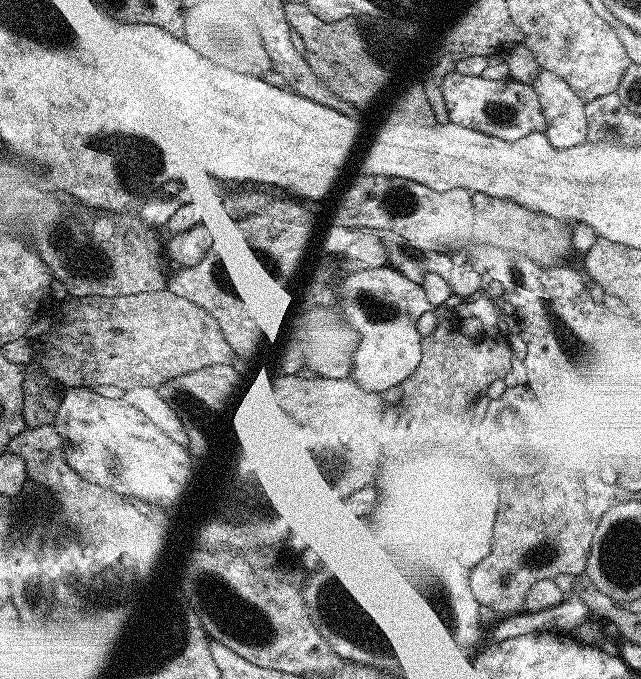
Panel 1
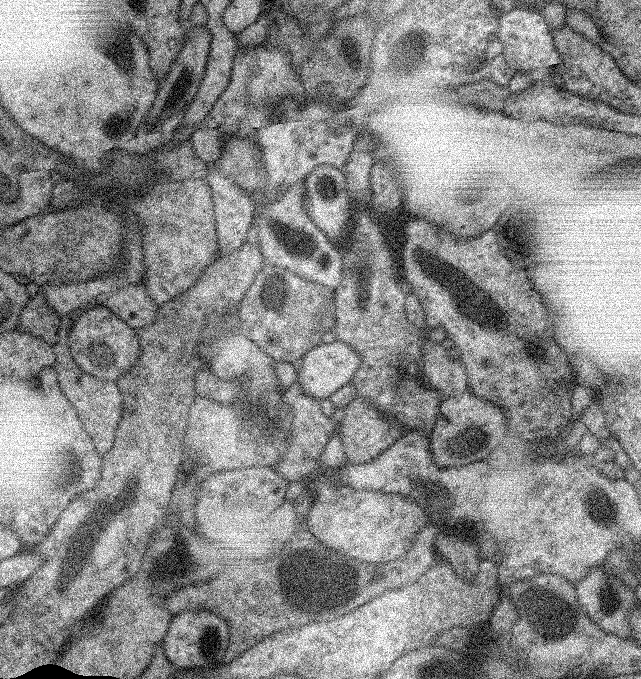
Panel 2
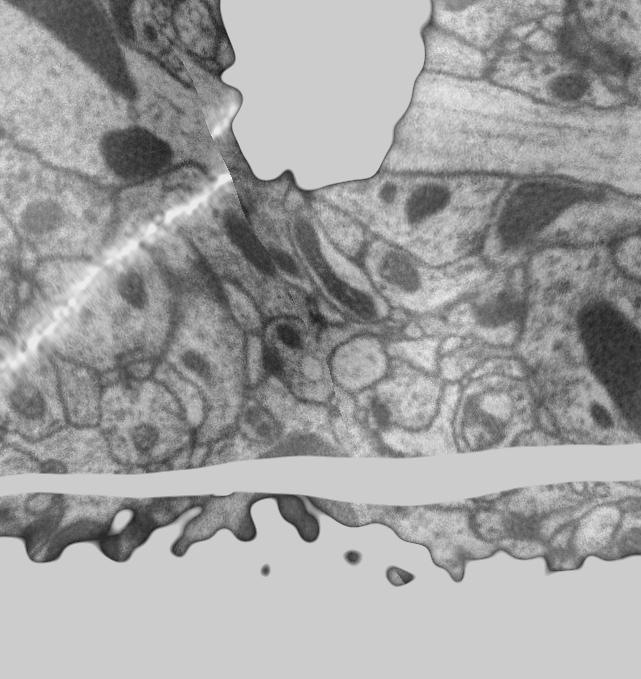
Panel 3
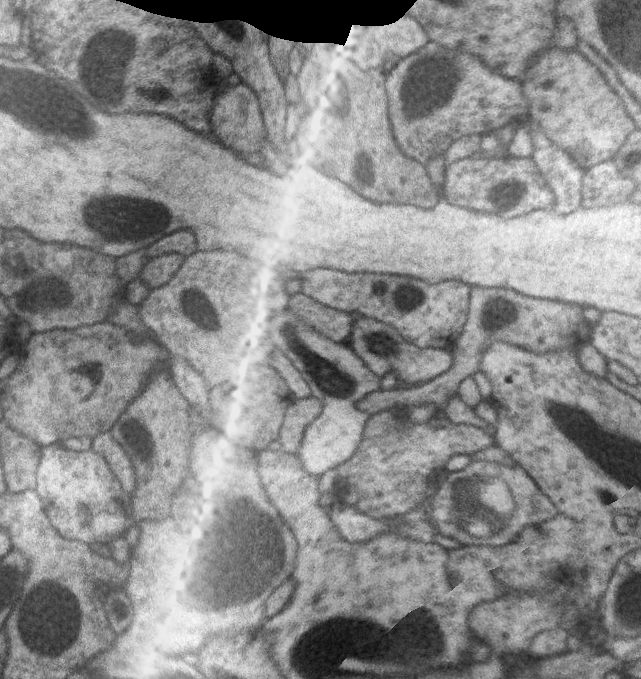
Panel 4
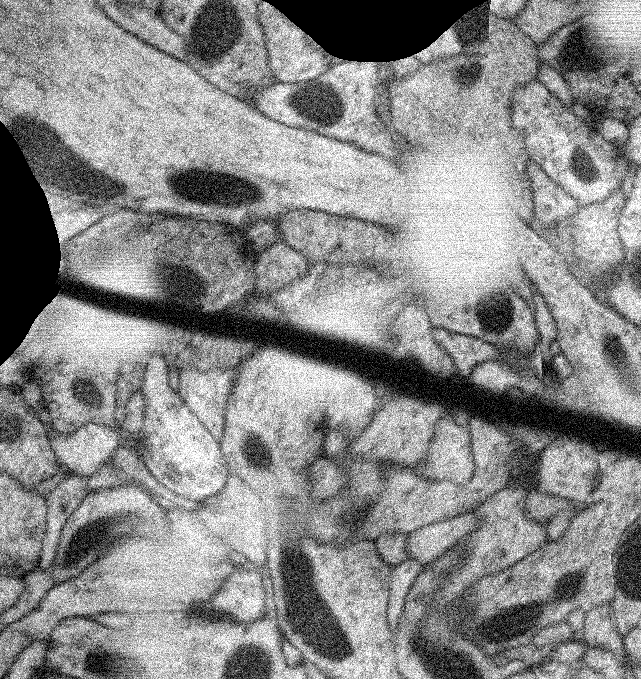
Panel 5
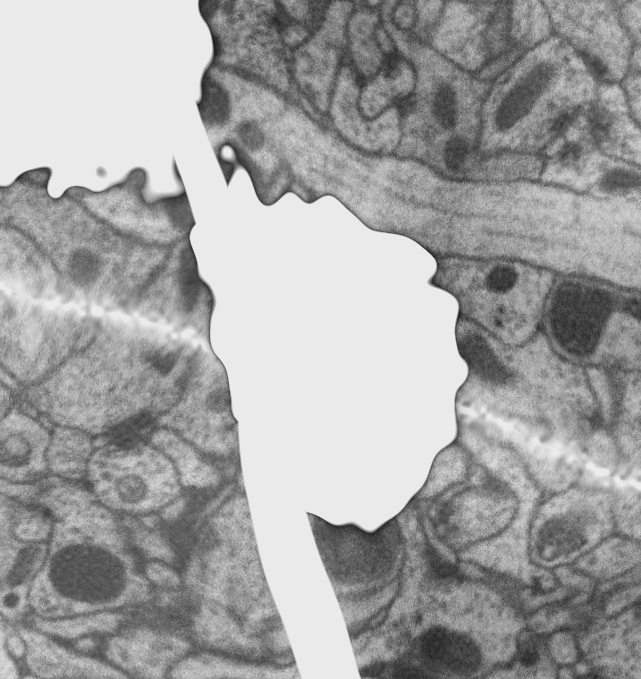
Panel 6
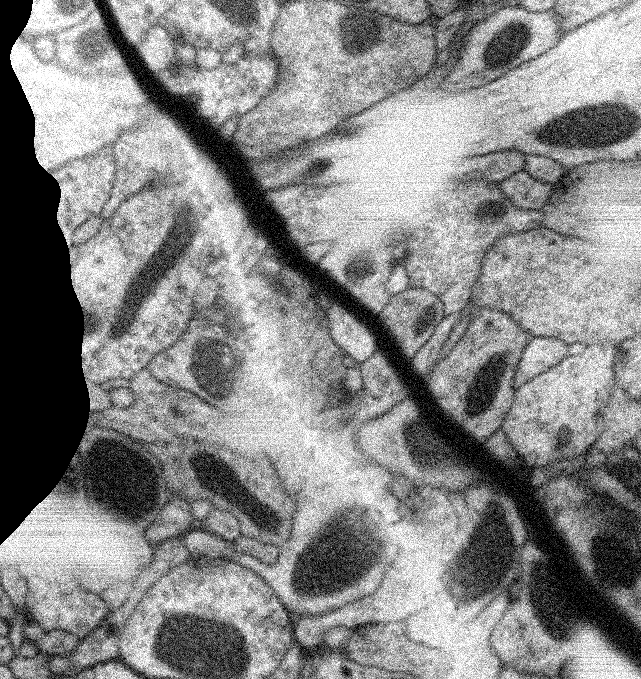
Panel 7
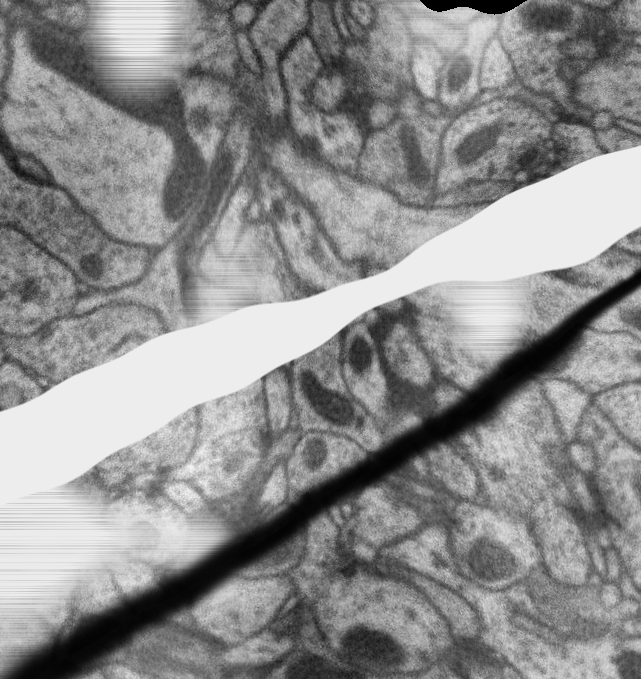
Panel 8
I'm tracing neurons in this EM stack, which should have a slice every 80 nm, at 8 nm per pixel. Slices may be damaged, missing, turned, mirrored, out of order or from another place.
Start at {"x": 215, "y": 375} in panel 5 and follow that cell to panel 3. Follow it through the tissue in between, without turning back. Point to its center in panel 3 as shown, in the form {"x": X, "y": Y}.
{"x": 196, "y": 407}

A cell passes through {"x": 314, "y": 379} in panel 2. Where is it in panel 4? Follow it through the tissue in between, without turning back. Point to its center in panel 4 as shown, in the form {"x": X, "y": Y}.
{"x": 340, "y": 379}

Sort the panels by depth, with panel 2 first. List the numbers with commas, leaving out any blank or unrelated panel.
2, 8, 6, 3, 4, 1, 7, 5

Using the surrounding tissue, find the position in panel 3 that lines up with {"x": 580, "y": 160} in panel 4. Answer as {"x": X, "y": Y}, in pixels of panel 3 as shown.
{"x": 625, "y": 61}

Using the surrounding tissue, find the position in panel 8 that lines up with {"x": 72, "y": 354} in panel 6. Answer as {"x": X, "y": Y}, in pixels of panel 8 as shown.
{"x": 65, "y": 324}

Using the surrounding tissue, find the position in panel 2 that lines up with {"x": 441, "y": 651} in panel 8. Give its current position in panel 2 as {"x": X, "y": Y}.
{"x": 419, "y": 536}

